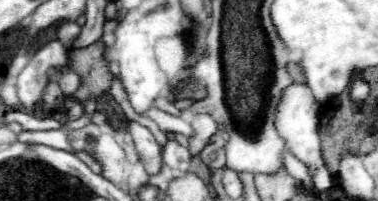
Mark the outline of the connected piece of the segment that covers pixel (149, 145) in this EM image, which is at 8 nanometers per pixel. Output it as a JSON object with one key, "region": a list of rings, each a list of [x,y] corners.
{"region":[[[129,121],[127,123],[127,129],[133,137],[133,143],[135,143],[135,149],[137,149],[137,155],[145,167],[145,171],[149,175],[157,175],[163,167],[163,161],[161,161],[161,145],[155,141],[155,137],[151,135],[151,131],[139,123],[133,123]]]}

